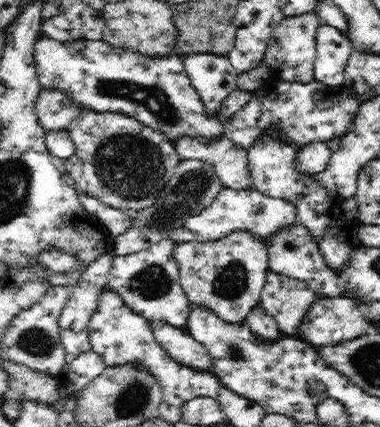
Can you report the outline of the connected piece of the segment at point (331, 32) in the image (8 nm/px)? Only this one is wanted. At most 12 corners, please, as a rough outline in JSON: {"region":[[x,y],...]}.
{"region":[[320,24],[315,80],[342,86],[354,50],[339,29]]}

